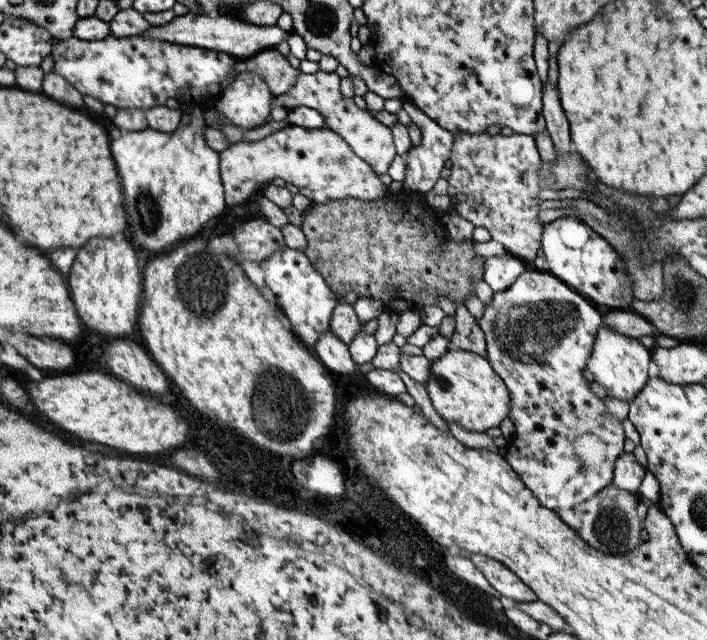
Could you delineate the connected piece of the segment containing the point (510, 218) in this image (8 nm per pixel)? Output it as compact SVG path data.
M486 131L480 134L456 132L449 159L452 162L451 174L448 179L450 208L475 226L484 226L486 230L489 230L492 240L500 242L508 254L512 254L522 261L534 261L536 252L541 248L544 224L536 219L540 212L538 204L542 201L537 196L544 188L541 188L541 174L537 174L542 164L542 158L538 154L534 137L518 133L514 133L512 136L499 134L491 136L487 135Z

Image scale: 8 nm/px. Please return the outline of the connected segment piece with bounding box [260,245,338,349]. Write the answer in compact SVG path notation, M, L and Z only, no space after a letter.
M284 246L274 251L270 258L260 261L264 270L264 282L274 292L281 314L286 324L298 336L298 339L310 349L318 337L331 330L330 321L338 295L326 284L322 275L312 266L304 252Z

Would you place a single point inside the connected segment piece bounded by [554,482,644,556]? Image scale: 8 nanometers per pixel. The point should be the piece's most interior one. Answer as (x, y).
(608, 522)

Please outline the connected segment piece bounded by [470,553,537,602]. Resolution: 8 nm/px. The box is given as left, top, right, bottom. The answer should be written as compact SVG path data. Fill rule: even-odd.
M471 553L471 561L486 577L490 586L497 590L501 596L512 598L515 602L534 602L536 593L514 574L503 562L494 560L483 554Z

